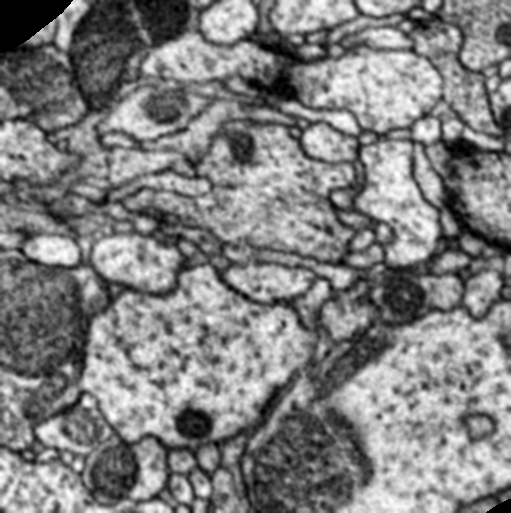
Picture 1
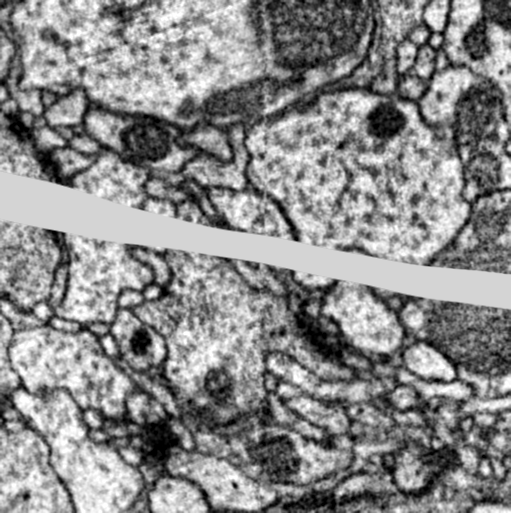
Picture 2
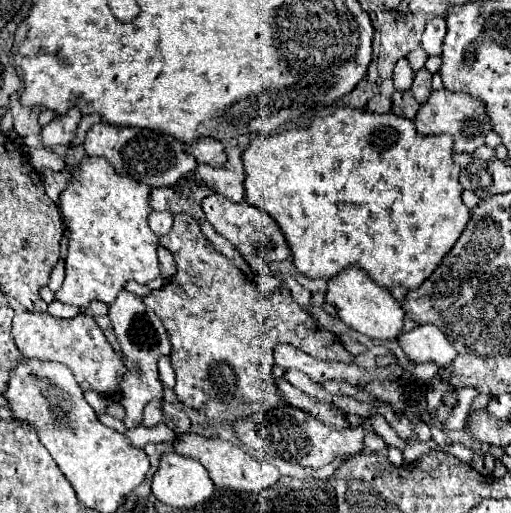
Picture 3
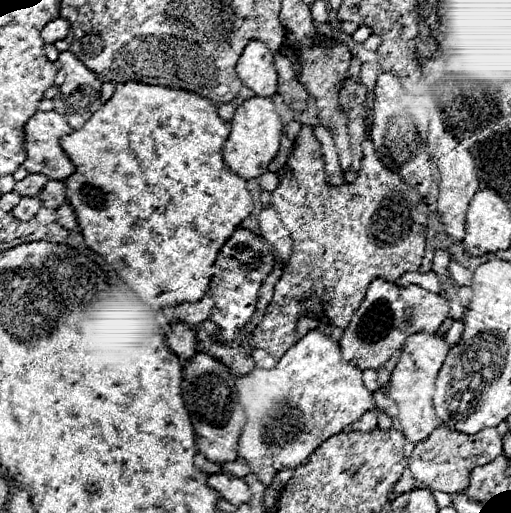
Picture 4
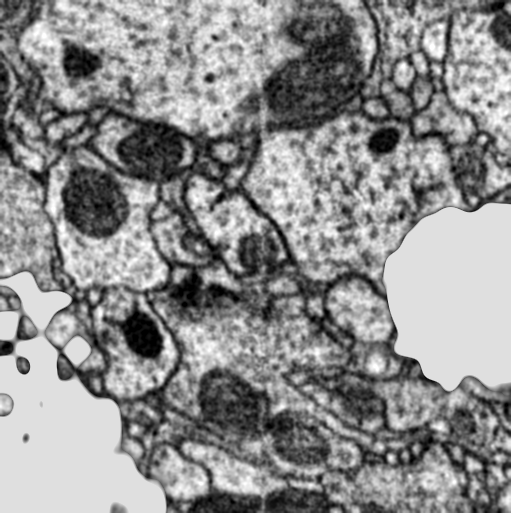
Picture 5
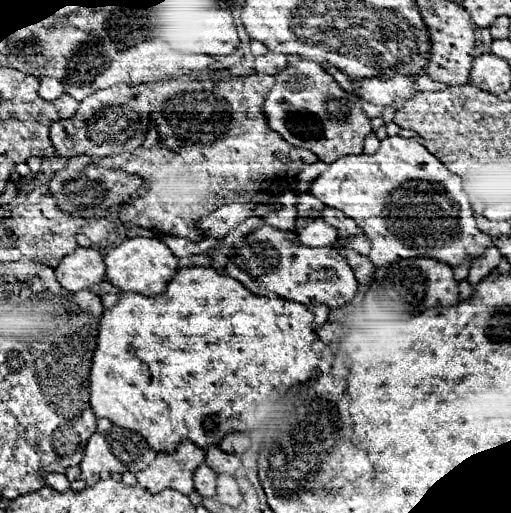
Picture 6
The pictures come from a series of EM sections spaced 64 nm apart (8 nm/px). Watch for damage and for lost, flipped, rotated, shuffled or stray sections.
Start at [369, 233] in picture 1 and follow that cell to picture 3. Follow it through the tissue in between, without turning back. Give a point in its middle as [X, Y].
[161, 223]

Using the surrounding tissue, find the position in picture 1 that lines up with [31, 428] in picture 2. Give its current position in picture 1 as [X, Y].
[389, 18]

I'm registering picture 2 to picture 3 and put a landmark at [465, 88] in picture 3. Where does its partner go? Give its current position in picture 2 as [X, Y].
[468, 69]

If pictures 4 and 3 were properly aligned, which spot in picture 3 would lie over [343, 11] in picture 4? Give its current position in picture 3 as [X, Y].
[434, 446]

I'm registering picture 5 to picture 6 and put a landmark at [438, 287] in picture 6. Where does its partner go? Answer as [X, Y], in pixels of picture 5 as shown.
[120, 131]

